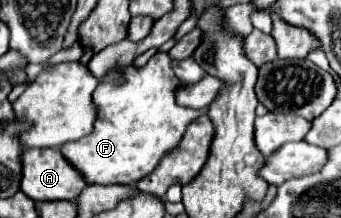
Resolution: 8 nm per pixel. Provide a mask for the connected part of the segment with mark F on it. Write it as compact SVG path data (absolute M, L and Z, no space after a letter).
M155 53L143 69L135 69L133 65L129 65L125 69L125 79L127 79L125 85L119 85L119 87L113 85L111 77L115 77L115 75L109 75L93 91L93 103L97 107L97 119L95 119L93 131L87 137L81 137L79 141L65 143L61 147L63 157L83 175L83 179L89 185L95 185L95 183L99 183L99 185L135 185L139 179L143 179L157 167L159 159L163 155L167 155L175 147L175 143L179 143L185 127L197 115L203 115L207 111L207 109L195 111L195 109L179 107L175 103L175 89L199 81L203 75L205 75L203 69L191 57L183 59L183 61L175 61L175 59L169 59L167 53Z

